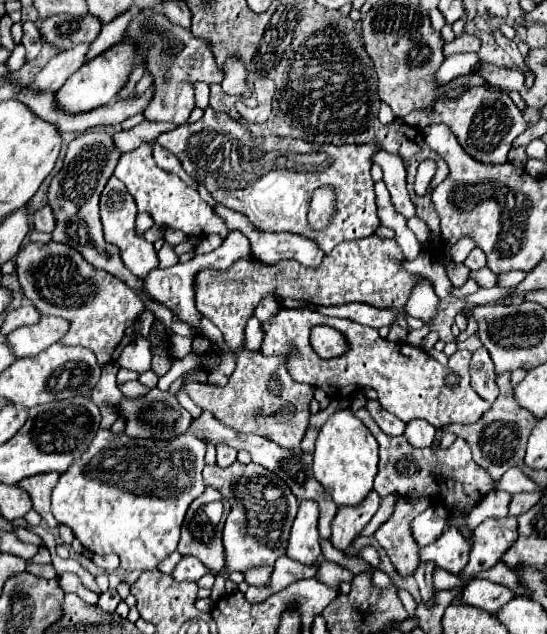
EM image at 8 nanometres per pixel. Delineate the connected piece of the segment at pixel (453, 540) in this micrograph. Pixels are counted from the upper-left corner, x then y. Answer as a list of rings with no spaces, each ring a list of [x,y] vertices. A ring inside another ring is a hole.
[[[450,525],[438,541],[420,549],[420,561],[434,561],[440,569],[460,573],[470,555],[470,541],[462,537],[460,529]]]

